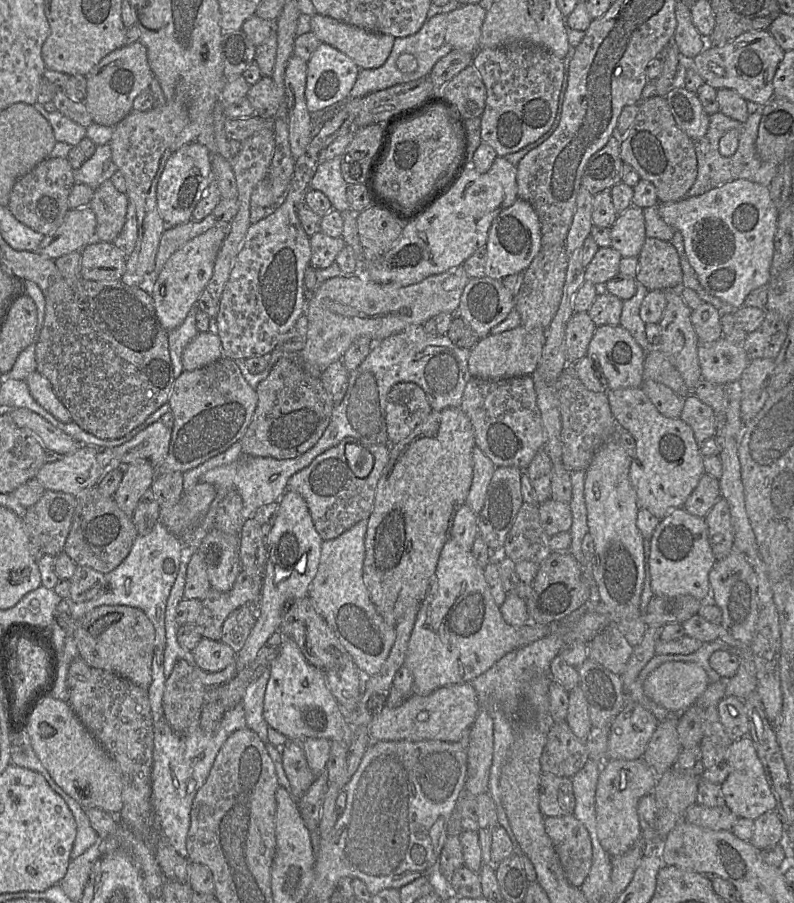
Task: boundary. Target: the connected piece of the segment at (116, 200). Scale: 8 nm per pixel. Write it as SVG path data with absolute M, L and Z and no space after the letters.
M110 180L103 182L93 194L89 206L96 216L95 239L113 243L120 234L126 220L128 197L126 193L119 192Z

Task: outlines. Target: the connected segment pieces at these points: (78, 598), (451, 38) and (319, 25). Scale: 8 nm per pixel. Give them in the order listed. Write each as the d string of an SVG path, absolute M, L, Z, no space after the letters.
M77 566L69 581L70 599L75 603L87 602L107 590L105 574L86 566Z
M479 4L462 5L448 13L445 43L453 50L475 54L479 50L485 15Z
M315 14L310 20L311 32L322 42L351 58L360 69L382 66L390 55L395 37L374 33Z

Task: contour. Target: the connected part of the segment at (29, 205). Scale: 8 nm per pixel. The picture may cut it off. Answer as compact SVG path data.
M48 157L14 184L7 208L22 224L44 236L53 234L67 212L69 194L75 185L73 168L67 158Z

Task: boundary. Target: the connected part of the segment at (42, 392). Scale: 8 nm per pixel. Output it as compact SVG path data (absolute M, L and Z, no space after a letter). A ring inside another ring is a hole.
M37 370L30 373L25 380L33 399L57 420L72 422L71 415L53 391L50 381Z

